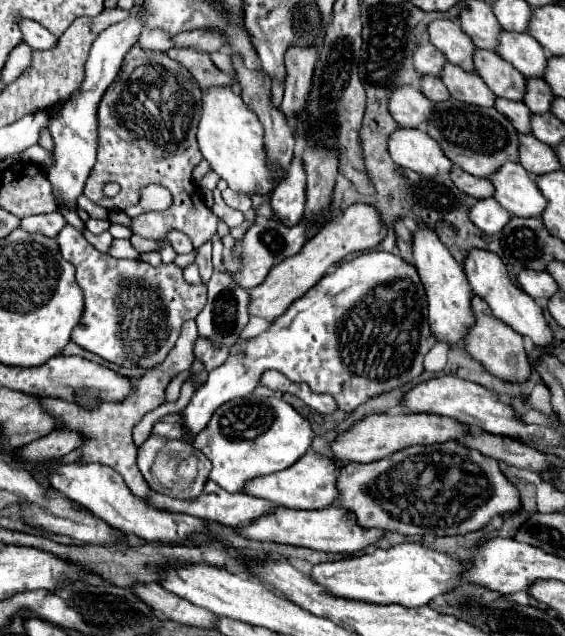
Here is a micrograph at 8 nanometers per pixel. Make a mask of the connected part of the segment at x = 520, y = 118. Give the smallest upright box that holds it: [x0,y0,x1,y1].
[495,97,531,133]

